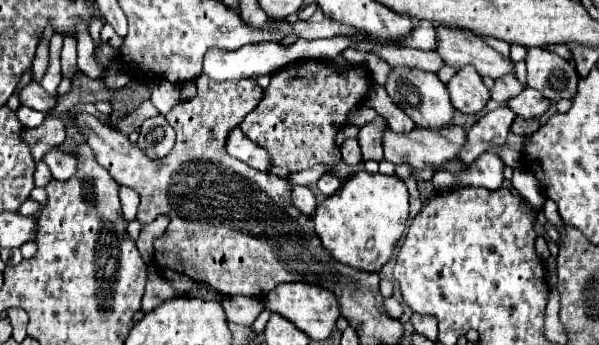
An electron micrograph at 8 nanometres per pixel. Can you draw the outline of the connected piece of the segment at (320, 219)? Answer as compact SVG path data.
M356 172L336 194L314 210L314 228L322 246L342 264L358 270L378 272L392 256L408 220L408 190L398 176Z

